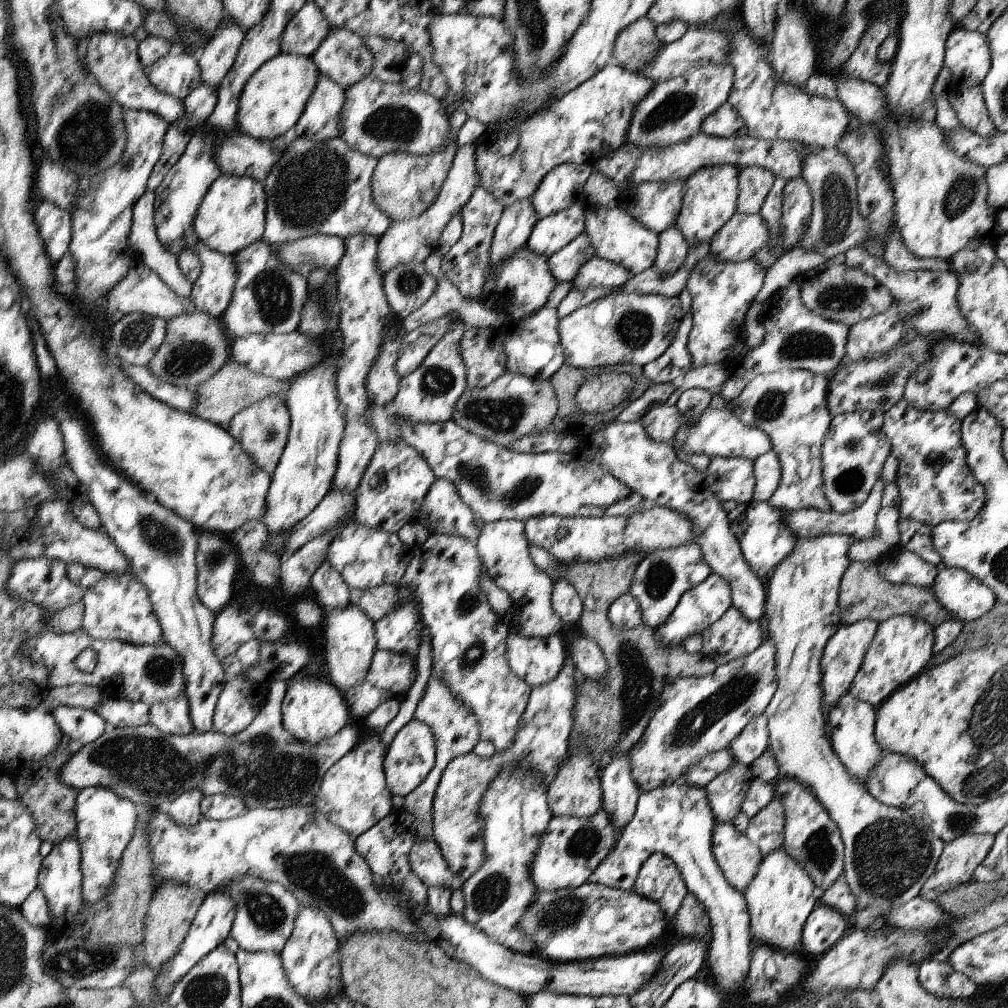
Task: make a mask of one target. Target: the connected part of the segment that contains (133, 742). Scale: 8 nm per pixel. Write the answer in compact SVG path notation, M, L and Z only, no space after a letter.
M271 682L269 689L263 691L262 710L252 720L252 724L239 735L226 736L214 731L192 732L186 736L164 734L150 722L140 727L109 728L94 742L78 747L78 751L70 756L70 760L60 768L60 780L72 788L82 790L86 787L104 787L121 797L133 801L137 806L153 806L165 808L184 792L200 790L203 796L223 793L242 799L246 810L256 808L281 809L294 806L312 806L312 800L322 784L322 777L327 769L350 752L359 740L359 732L347 725L332 738L310 744L304 740L296 740L283 727L283 701L288 685L285 682Z

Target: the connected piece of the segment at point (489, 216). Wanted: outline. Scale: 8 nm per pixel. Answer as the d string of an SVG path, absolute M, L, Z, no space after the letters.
M485 188L474 190L472 198L462 207L462 236L442 257L442 268L450 282L458 288L464 298L478 301L484 293L486 278L488 278L488 264L490 264L490 248L496 225L505 207L496 197Z

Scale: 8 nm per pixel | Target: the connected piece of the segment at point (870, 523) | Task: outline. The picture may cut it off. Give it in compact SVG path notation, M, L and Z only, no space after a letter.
M880 477L878 482L874 484L866 502L856 510L844 514L834 510L824 512L816 509L787 511L786 516L784 516L784 524L796 534L797 539L814 538L814 536L824 536L824 534L846 534L846 536L854 536L857 541L870 540L876 532L876 517L880 507L882 507L881 498L884 485L883 478Z

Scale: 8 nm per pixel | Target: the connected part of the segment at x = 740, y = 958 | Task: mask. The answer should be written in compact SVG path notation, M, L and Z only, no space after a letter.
M679 778L672 784L643 792L637 800L634 818L617 837L615 847L606 855L588 878L588 883L632 891L642 864L652 853L670 857L681 871L682 878L696 900L710 917L710 941L705 966L716 982L716 988L725 994L744 994L750 972L750 952L753 944L749 927L748 904L743 893L729 886L712 852L712 832L716 818L709 804L706 788L690 788Z

